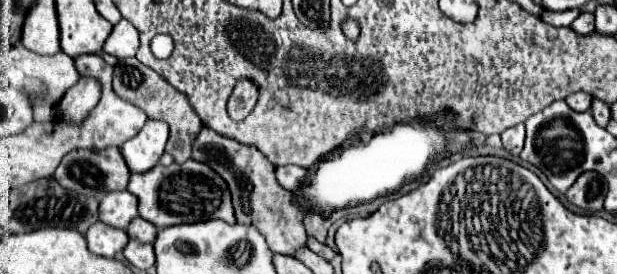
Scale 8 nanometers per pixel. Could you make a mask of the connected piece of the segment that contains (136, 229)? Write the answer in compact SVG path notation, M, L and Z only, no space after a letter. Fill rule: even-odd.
M136 217L136 219L132 219L132 223L128 225L128 235L132 237L132 239L136 239L136 241L140 241L140 243L154 243L156 241L156 233L158 233L158 229L152 225L152 223L148 223L148 221L144 221L142 217Z

